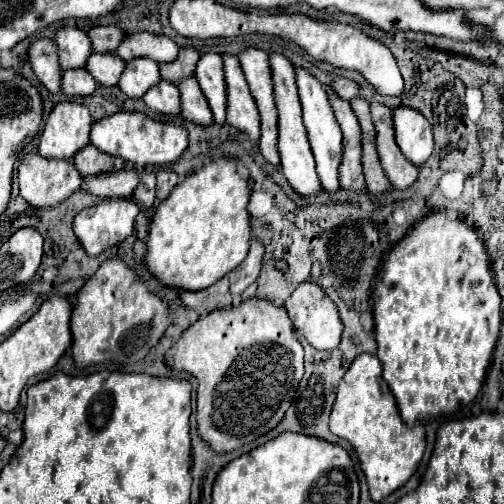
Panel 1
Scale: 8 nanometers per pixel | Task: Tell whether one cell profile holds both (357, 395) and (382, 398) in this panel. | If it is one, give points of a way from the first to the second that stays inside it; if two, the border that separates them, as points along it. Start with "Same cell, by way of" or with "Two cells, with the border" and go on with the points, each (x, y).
Same cell, by way of (364, 398)

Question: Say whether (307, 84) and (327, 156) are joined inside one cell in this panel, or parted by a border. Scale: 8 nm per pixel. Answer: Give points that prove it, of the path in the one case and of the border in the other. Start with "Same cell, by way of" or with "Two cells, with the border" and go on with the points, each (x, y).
Same cell, by way of (308, 100), (326, 137), (326, 155)

